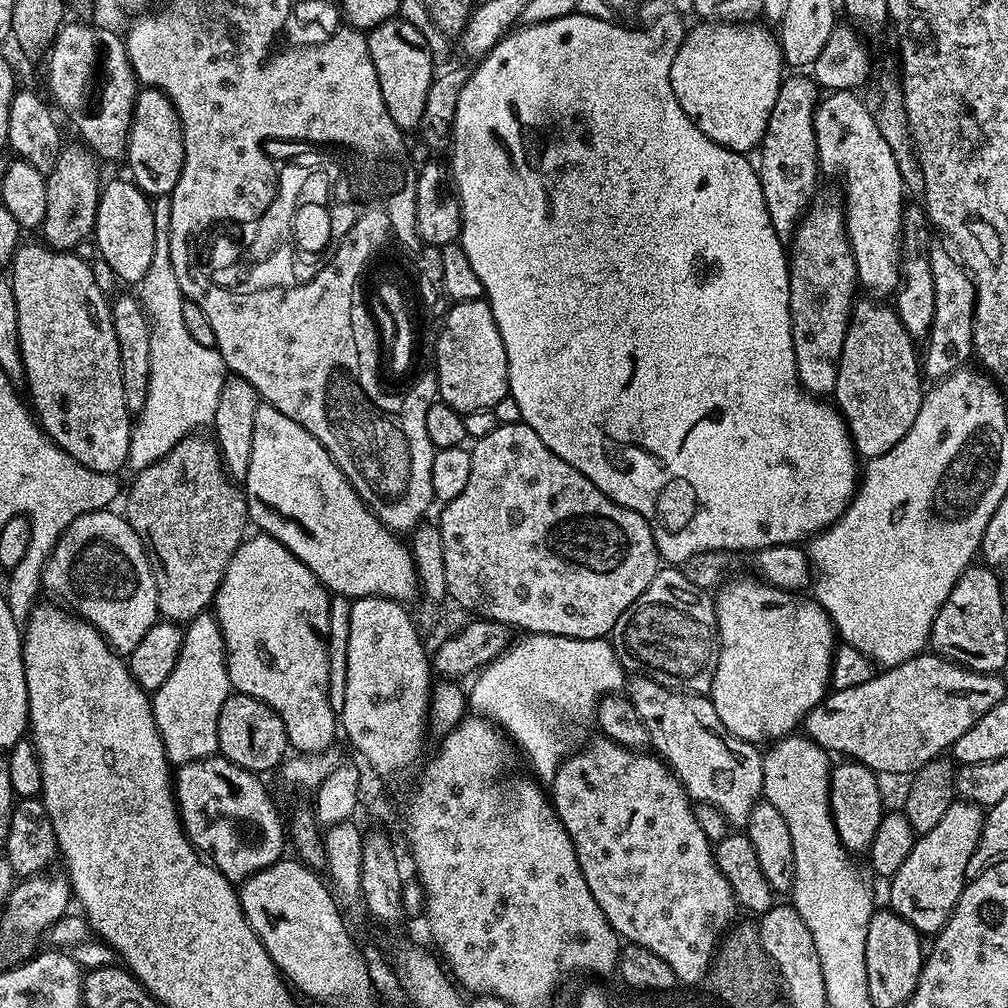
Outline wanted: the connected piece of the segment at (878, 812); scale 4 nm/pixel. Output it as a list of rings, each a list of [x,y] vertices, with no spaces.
[[[840,762],[828,780],[828,796],[826,804],[830,809],[830,819],[838,830],[838,838],[849,854],[867,853],[870,842],[874,838],[874,830],[878,830],[878,822],[882,822],[886,811],[884,796],[880,793],[881,777],[872,769],[859,762]]]

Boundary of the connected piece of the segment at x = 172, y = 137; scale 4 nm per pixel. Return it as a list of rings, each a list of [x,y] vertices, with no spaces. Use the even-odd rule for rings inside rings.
[[[141,87],[136,93],[136,105],[128,131],[126,153],[127,175],[133,184],[149,198],[171,196],[184,165],[184,129],[176,118],[176,108],[164,92]]]

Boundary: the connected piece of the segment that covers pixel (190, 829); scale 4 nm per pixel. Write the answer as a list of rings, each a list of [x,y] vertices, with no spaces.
[[[219,754],[181,764],[174,772],[176,809],[180,812],[184,833],[188,835],[188,840],[196,851],[206,857],[207,863],[213,864],[224,877],[233,882],[247,880],[255,872],[276,864],[285,855],[286,824],[284,820],[280,821],[280,812],[260,780],[263,779],[257,773],[247,772],[242,766]]]

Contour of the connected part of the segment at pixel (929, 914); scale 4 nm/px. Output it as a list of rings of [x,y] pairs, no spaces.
[[[953,799],[950,810],[942,814],[934,830],[917,835],[914,846],[902,862],[898,874],[890,878],[888,900],[896,912],[921,934],[941,932],[944,923],[952,917],[958,898],[966,883],[966,862],[974,854],[984,832],[985,809],[968,800]]]

